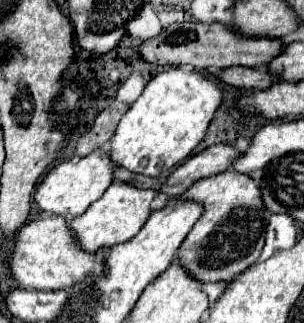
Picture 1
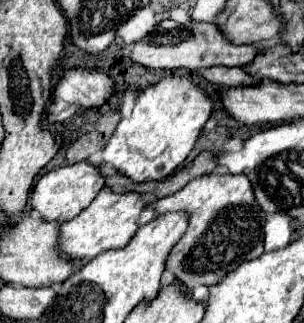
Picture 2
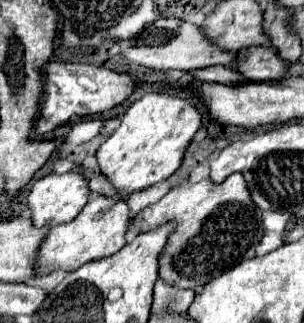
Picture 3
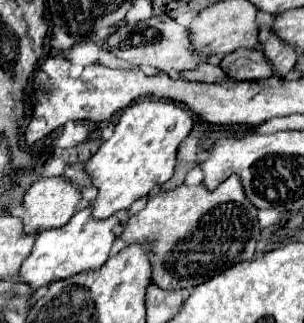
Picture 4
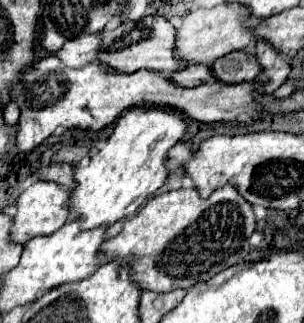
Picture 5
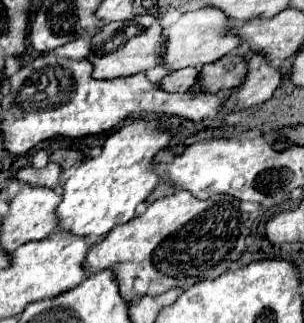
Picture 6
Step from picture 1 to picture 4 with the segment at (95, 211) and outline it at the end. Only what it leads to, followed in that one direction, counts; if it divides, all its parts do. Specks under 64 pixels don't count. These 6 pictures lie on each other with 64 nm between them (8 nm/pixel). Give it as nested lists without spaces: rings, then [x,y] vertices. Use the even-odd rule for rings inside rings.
[[[86,206],[86,208],[78,210],[66,226],[52,228],[48,232],[40,232],[30,256],[22,264],[20,278],[26,284],[30,284],[32,288],[40,288],[54,278],[62,280],[62,278],[74,276],[78,272],[100,268],[112,254],[112,248],[118,238],[114,234],[114,226],[118,226],[118,224],[122,224],[118,214],[110,216],[108,220],[92,220],[92,208]]]

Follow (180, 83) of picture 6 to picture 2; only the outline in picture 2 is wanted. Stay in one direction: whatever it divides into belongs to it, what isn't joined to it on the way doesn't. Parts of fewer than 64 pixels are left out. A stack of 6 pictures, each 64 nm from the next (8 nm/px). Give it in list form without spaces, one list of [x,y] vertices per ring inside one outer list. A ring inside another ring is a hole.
[[[214,66],[202,72],[202,76],[218,86],[228,86],[228,88],[240,88],[240,86],[248,86],[248,84],[256,84],[256,80],[252,76],[248,76],[248,72],[244,72],[244,68],[240,66],[232,66],[232,68],[224,68],[224,66]]]

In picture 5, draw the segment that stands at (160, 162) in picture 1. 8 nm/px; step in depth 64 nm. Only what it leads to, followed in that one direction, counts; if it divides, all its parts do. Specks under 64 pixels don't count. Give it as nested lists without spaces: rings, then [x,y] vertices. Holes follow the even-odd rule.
[[[150,106],[150,108],[132,108],[128,110],[124,116],[118,118],[114,132],[110,134],[110,138],[106,140],[104,148],[98,150],[88,166],[78,166],[76,168],[76,182],[78,186],[72,190],[70,194],[70,212],[74,212],[74,216],[82,216],[84,224],[82,228],[96,228],[100,224],[108,224],[112,226],[116,220],[124,218],[124,216],[132,216],[136,214],[138,206],[152,196],[166,180],[168,180],[168,150],[182,140],[182,136],[186,134],[186,120],[184,116],[180,116],[178,110],[174,108],[162,108],[162,106]]]

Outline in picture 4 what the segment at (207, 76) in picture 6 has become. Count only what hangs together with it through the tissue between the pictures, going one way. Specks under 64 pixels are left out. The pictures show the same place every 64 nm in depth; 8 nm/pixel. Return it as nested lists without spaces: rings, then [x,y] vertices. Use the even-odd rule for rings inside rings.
[[[238,48],[220,60],[220,68],[224,68],[232,80],[266,80],[274,76],[272,64],[268,64],[264,54],[256,48]]]

